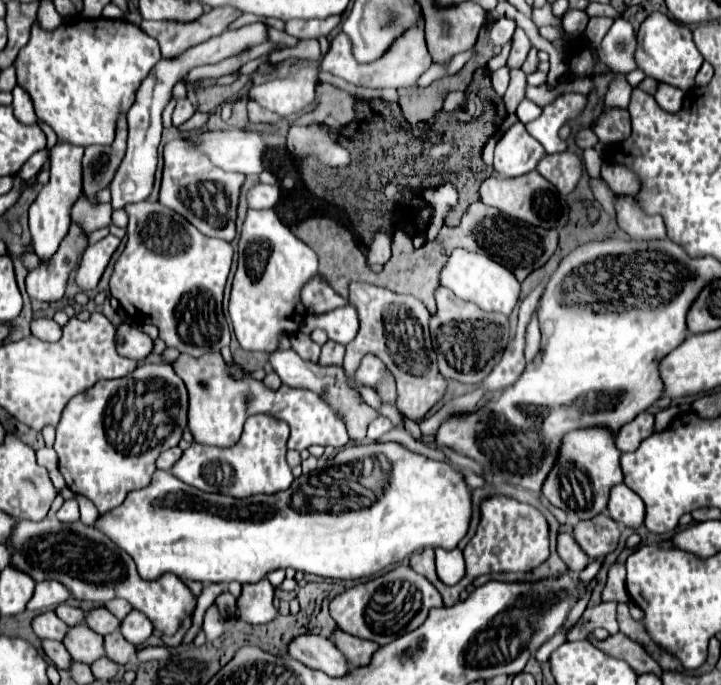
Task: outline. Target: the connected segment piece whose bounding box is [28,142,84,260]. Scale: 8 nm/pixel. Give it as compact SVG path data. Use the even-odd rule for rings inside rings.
M56 144L50 150L50 182L40 190L36 200L30 206L30 234L32 234L32 246L38 258L46 260L52 258L52 254L58 250L62 238L68 234L70 228L70 206L78 200L82 194L82 154L84 148L72 146L72 144Z

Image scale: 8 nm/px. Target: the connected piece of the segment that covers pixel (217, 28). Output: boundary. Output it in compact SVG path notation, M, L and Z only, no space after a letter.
M224 6L214 8L202 18L196 18L194 22L154 22L154 20L142 20L140 28L154 36L160 42L160 50L164 58L174 58L180 52L206 42L212 36L222 34L232 20L240 16L238 10Z

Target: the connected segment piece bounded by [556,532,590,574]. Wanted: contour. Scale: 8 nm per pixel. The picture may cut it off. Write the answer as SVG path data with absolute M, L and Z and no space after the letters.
M568 532L558 534L556 550L572 574L580 574L586 568L586 564L590 562L590 558L582 552L582 548L576 544L572 534L568 534Z

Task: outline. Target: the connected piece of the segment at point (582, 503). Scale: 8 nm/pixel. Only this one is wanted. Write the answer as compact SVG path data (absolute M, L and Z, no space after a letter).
M592 426L586 430L572 430L562 438L562 450L558 450L560 458L554 462L554 470L546 476L542 484L542 494L554 504L562 508L568 516L576 520L590 520L600 514L608 504L610 488L622 482L620 470L620 452L614 444L614 434L610 430L602 430L602 426Z

